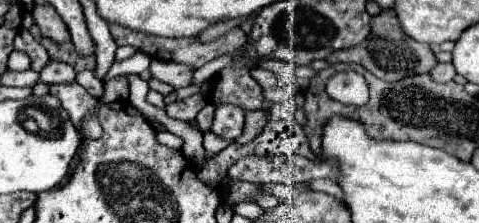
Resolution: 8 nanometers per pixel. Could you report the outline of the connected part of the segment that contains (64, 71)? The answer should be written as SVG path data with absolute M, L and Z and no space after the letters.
M49 59L47 67L39 73L39 79L43 83L73 83L75 81L75 69L67 63L61 63L61 61L55 61L55 59Z

